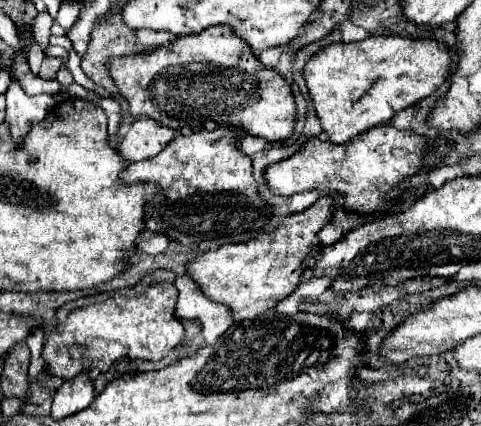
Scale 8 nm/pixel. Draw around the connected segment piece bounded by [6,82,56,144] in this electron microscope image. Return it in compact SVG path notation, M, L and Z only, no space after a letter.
M12 82L6 90L6 122L10 124L14 142L20 144L30 130L30 124L42 120L54 106L56 100L53 95L26 96L22 86Z

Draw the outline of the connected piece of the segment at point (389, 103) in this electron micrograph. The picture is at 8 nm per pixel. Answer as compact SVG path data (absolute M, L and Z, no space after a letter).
M370 36L350 44L330 44L304 66L304 82L330 142L342 144L364 130L386 124L396 112L430 96L450 70L450 54L434 40Z

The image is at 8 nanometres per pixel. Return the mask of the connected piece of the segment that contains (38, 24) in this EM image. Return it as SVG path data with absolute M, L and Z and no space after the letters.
M38 12L38 16L32 22L32 30L34 30L34 38L40 42L42 48L48 46L48 38L50 38L50 28L52 28L54 20L48 12Z

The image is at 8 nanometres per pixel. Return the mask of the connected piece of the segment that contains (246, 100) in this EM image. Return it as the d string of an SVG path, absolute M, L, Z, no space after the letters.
M212 26L208 30L202 30L200 34L180 36L170 44L150 48L148 52L110 58L108 74L114 80L118 94L130 104L128 112L136 120L148 116L158 124L174 130L184 126L198 130L210 120L212 124L232 126L236 130L242 130L244 134L260 136L268 142L288 138L294 128L296 110L288 84L280 74L264 68L254 58L254 52L248 50L248 44L242 42L228 26Z

